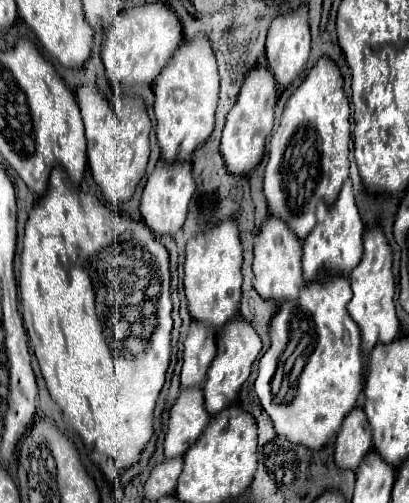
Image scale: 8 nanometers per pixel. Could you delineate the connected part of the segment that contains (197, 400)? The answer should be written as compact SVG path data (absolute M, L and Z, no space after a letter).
M184 388L170 412L170 426L164 440L166 458L184 456L204 432L208 420L210 414L204 406L202 388Z

